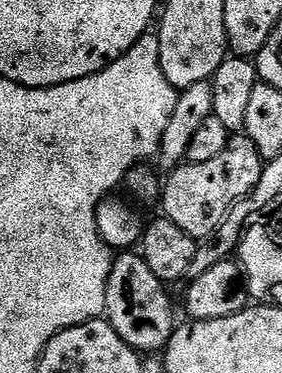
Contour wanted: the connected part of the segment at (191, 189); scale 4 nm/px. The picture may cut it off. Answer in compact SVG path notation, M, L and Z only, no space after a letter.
M236 133L228 137L225 152L213 156L213 160L180 164L166 175L162 213L170 222L177 224L181 232L189 232L189 236L196 240L207 238L242 198L255 191L264 165L265 159L257 152L253 140L249 140L246 133Z

